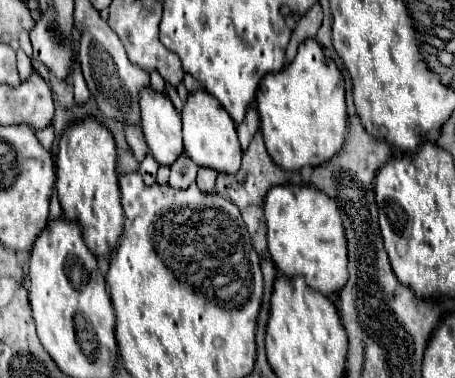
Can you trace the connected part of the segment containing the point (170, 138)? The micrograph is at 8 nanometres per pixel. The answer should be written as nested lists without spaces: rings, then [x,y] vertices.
[[[146,88],[140,96],[142,108],[142,132],[148,142],[150,154],[162,166],[172,166],[182,154],[182,120],[172,102]]]

